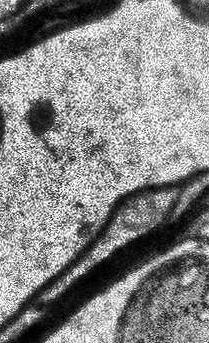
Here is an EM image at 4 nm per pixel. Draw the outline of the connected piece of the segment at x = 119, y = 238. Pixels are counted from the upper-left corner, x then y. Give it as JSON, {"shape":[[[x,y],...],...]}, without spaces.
{"shape":[[[152,187],[146,191],[140,191],[137,195],[132,195],[125,199],[113,210],[113,215],[107,221],[107,225],[93,238],[91,245],[85,254],[78,257],[67,270],[59,273],[47,286],[41,290],[40,302],[57,303],[68,291],[73,291],[92,271],[100,269],[104,263],[109,263],[120,251],[125,251],[128,247],[136,245],[140,239],[145,239],[148,235],[153,235],[165,222],[173,219],[173,210],[177,200],[178,188],[172,187]]]}

